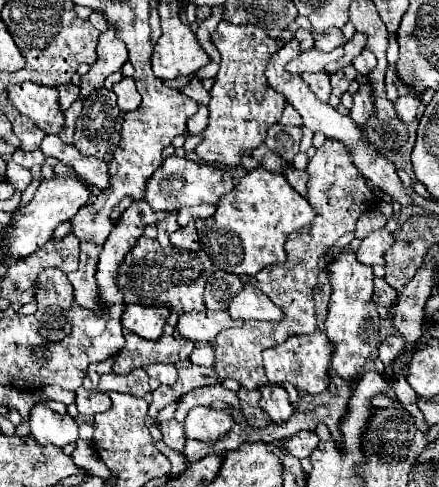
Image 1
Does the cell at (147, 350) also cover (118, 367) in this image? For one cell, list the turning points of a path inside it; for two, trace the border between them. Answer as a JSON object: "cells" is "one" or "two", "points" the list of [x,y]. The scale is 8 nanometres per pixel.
{"cells":"one","points":[[127,361]]}

